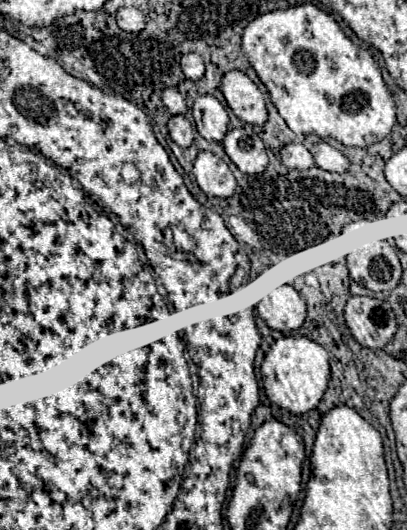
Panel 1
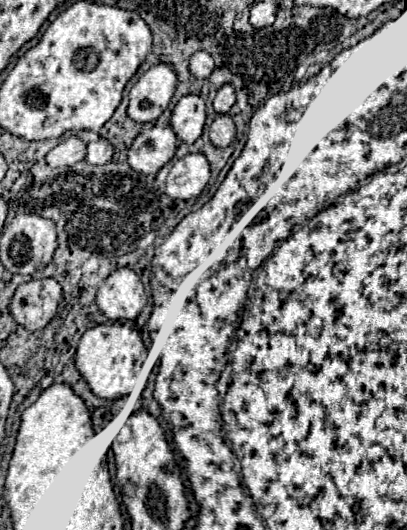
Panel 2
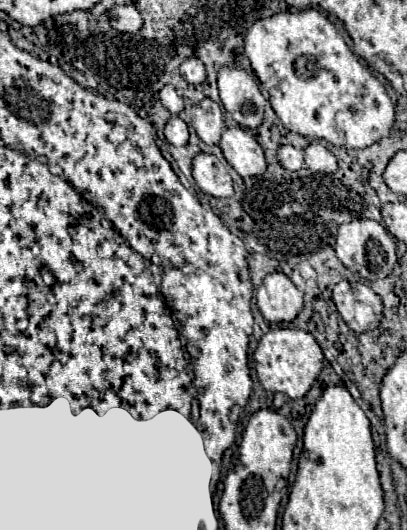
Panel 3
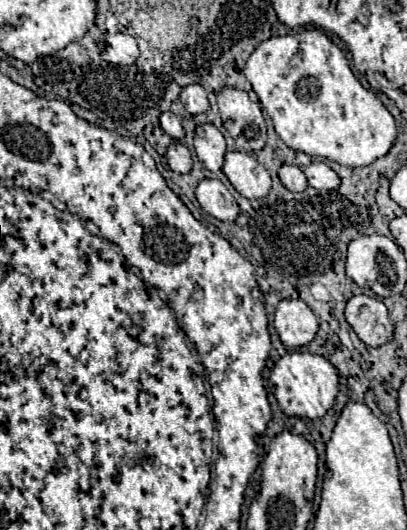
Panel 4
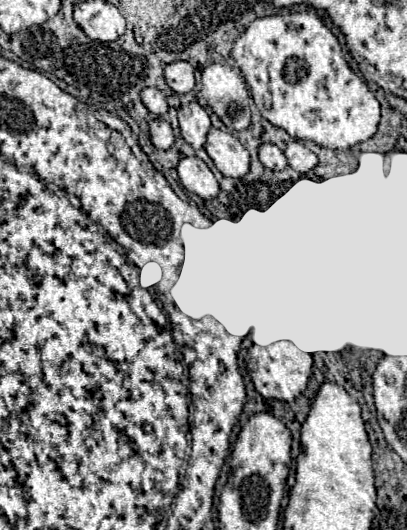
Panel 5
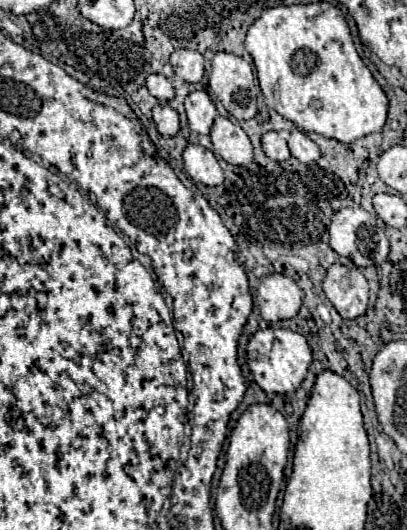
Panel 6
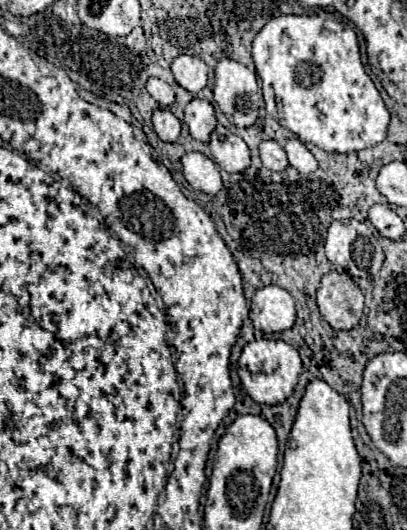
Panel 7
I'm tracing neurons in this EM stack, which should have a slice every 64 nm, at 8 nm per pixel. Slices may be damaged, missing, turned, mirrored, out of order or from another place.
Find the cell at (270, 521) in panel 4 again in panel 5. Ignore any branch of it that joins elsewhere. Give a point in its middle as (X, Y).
(250, 505)

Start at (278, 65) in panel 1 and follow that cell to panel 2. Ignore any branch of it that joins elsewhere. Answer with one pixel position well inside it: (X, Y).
(71, 81)

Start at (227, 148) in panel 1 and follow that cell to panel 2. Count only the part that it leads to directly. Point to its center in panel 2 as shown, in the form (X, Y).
(151, 150)

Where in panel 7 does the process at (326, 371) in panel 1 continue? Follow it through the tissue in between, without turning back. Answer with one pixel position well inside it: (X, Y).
(269, 369)

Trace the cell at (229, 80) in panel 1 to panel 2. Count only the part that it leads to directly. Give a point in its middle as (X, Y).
(149, 98)

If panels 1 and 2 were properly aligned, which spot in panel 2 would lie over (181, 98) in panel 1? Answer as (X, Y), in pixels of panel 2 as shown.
(214, 100)

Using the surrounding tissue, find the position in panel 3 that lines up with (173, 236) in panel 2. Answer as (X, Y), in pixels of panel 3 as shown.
(230, 238)

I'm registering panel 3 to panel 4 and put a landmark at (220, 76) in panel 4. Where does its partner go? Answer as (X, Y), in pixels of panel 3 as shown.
(219, 48)

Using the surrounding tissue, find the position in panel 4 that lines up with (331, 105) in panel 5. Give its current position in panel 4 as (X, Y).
(344, 121)

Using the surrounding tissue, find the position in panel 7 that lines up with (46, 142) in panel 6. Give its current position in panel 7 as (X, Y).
(48, 146)

